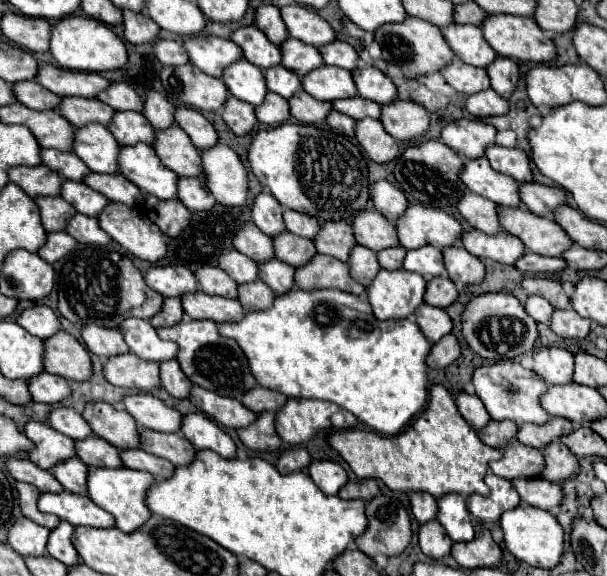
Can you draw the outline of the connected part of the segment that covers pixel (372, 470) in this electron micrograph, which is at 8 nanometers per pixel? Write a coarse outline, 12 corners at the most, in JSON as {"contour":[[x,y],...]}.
{"contour":[[432,386],[402,434],[332,432],[360,480],[488,496],[488,464],[452,394]]}

